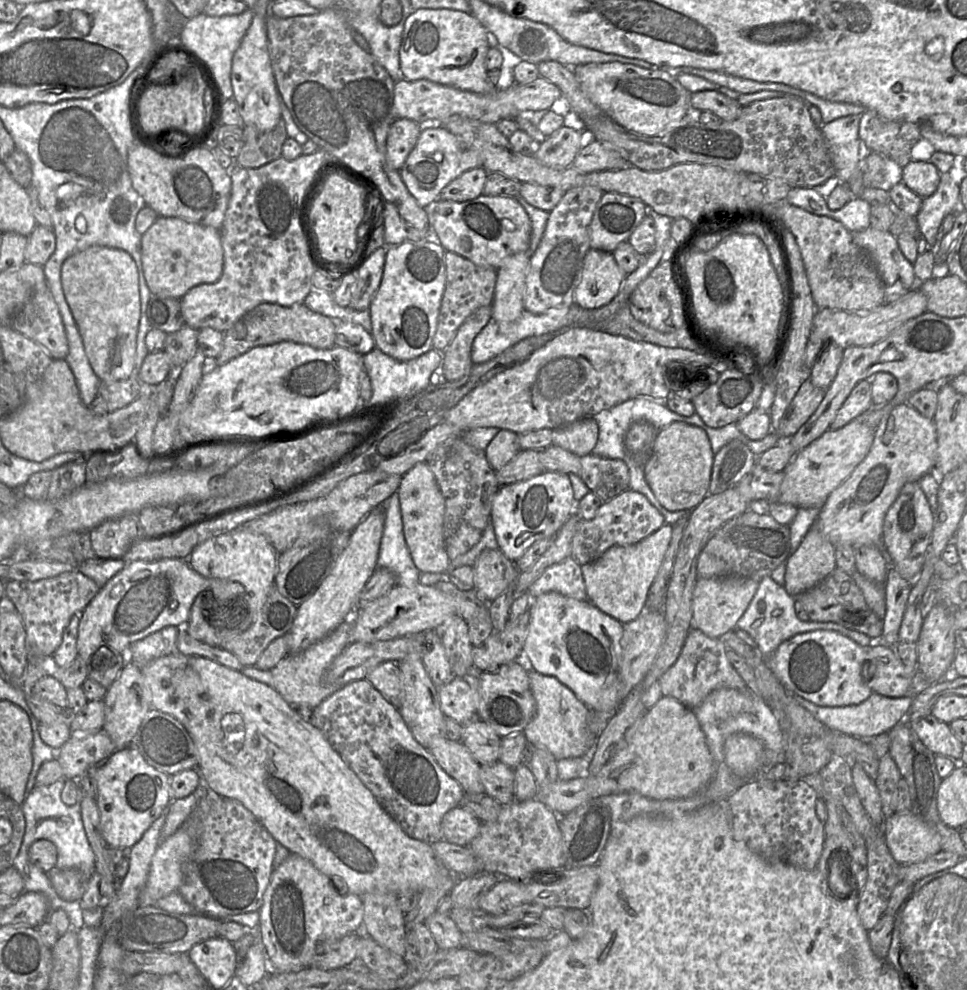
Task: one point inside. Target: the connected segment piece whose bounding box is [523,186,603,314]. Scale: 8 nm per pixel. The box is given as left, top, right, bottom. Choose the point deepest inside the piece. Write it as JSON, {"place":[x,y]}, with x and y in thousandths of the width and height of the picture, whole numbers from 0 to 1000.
{"place":[574,271]}

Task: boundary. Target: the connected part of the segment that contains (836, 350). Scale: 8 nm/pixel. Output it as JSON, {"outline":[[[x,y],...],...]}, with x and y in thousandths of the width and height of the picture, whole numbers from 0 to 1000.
{"outline":[[[856,345],[839,372],[838,384],[843,391],[855,393],[862,384],[872,362],[873,353]]]}

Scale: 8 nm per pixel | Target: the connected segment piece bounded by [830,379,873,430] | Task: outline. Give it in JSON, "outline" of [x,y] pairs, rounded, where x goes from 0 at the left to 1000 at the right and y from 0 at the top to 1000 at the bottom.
{"outline":[[[898,384],[887,386],[867,414],[858,433],[866,434],[898,415],[903,410],[901,394],[901,387]]]}

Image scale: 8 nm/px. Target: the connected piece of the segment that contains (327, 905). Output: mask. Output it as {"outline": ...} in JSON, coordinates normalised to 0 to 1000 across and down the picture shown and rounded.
{"outline":[[[300,864],[282,879],[268,918],[268,951],[286,983],[307,983],[320,978],[327,956],[335,949],[353,948],[374,939],[374,905],[353,904],[344,888],[331,881],[320,869]]]}

